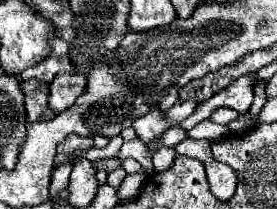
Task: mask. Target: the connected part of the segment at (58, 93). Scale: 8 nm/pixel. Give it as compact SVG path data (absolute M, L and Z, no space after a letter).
M57 74L57 78L49 84L49 108L59 114L73 106L81 90L85 88L87 78L83 74Z

